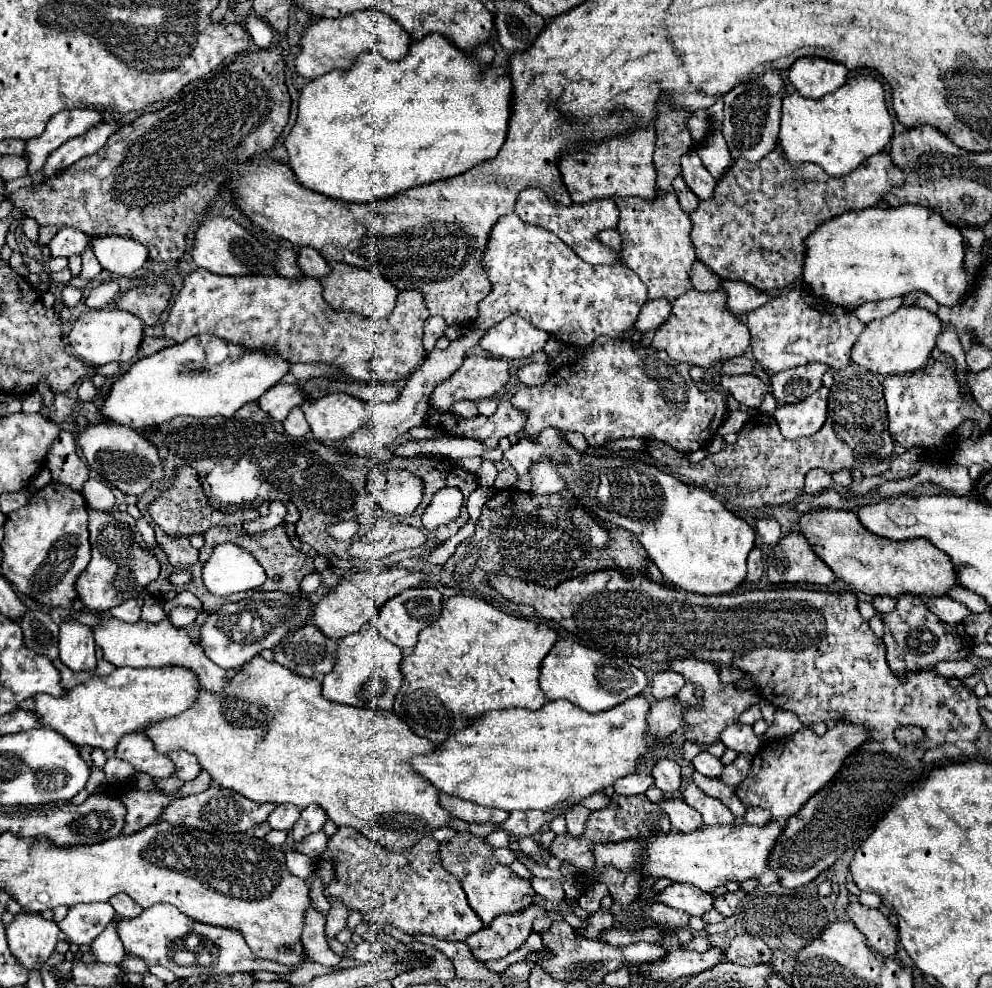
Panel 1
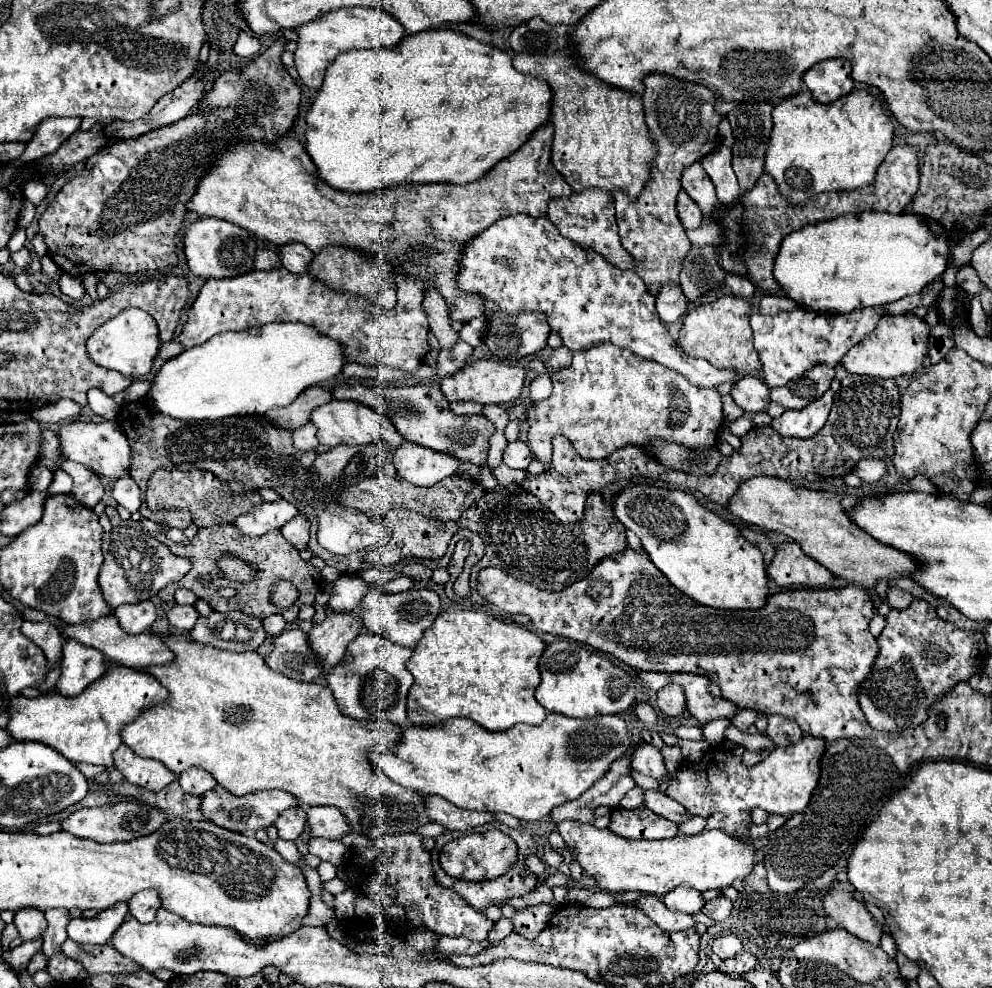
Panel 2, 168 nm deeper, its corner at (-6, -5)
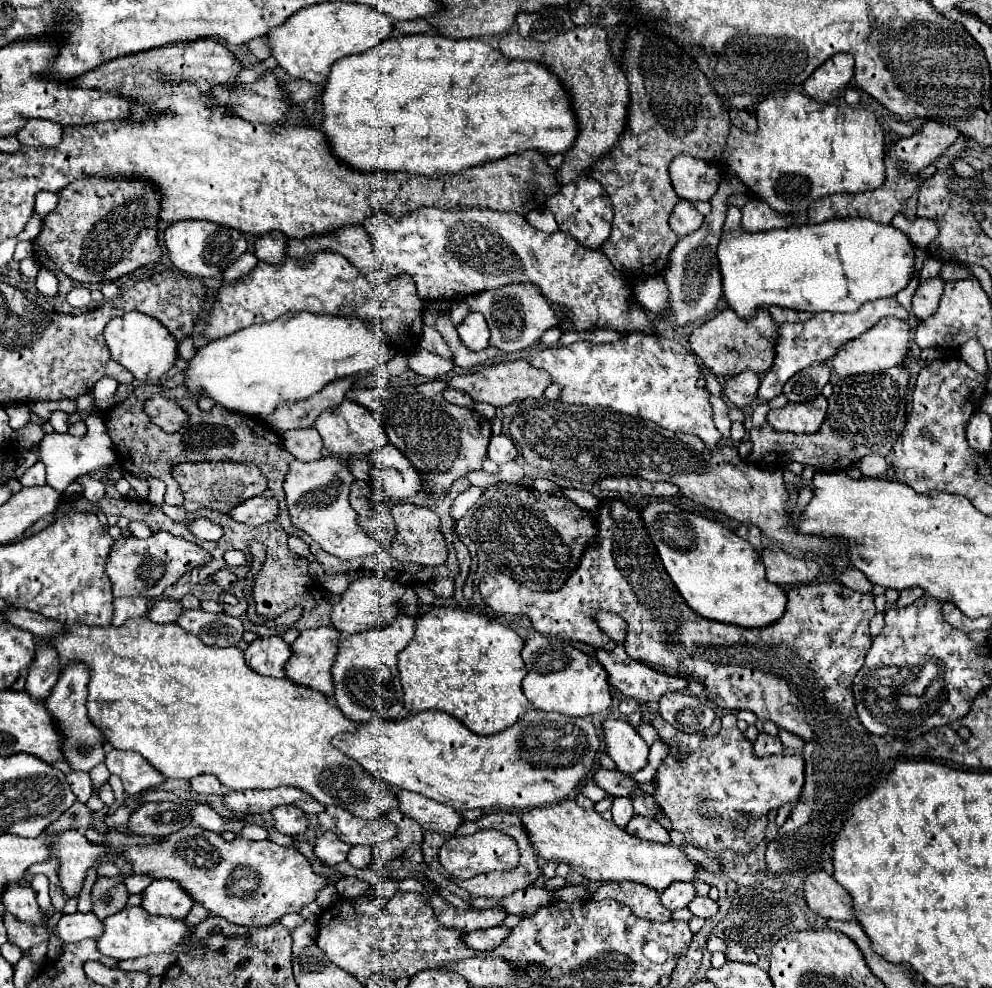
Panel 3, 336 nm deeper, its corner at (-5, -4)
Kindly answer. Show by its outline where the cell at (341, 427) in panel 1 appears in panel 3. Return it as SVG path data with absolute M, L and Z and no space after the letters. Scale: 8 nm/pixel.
M342 401L336 409L328 409L328 411L320 413L314 427L318 429L318 433L324 441L324 449L328 453L340 455L340 457L368 455L368 453L374 453L376 449L388 445L384 425L376 419L376 415L370 409L364 409L362 405L352 403L352 401Z

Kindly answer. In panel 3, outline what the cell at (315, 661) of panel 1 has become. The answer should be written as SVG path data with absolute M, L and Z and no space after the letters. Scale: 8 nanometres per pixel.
M258 637L244 651L246 663L260 675L284 677L284 665L292 657L292 647L282 637Z

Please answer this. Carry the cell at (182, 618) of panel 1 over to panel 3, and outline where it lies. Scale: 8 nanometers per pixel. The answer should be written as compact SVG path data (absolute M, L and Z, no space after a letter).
M162 599L152 605L152 609L148 611L148 617L156 623L176 623L176 617L180 617L182 611L184 611L184 607L180 601Z

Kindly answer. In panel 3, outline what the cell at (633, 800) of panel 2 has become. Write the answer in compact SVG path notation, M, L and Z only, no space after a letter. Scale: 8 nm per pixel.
M616 797L610 811L612 811L612 821L614 821L618 827L624 827L624 825L632 819L632 815L634 815L632 799L630 799L630 797Z

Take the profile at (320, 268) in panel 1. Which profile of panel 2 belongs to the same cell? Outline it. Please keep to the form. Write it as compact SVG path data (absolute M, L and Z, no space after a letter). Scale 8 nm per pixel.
M297 242L279 246L277 254L281 258L281 266L293 274L303 274L305 266L313 260L313 252L309 248L305 248L303 244L297 244Z

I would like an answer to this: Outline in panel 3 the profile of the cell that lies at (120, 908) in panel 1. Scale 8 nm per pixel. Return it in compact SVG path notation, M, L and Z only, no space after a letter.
M158 879L152 881L142 891L142 909L150 915L168 915L182 919L192 907L192 899L184 893L184 889L170 881L170 879Z

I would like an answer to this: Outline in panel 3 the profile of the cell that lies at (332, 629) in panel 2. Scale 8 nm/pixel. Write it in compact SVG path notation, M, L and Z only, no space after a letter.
M316 627L316 629L306 629L300 633L300 637L292 643L292 657L286 663L286 677L298 685L308 685L326 697L334 695L334 683L332 683L332 665L334 657L338 653L338 643L340 643L342 633L338 629L328 627Z

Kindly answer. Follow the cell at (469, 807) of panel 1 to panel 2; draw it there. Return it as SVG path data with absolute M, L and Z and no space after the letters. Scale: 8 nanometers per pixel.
M425 796L423 798L427 816L431 822L441 824L447 830L471 830L477 828L485 822L493 822L493 814L485 814L485 812L471 812L471 810L461 810L457 806L453 806L451 802L445 802L445 798L437 798L437 796Z

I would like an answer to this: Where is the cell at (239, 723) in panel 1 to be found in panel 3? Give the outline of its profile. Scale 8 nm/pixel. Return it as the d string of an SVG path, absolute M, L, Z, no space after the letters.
M140 617L140 619L132 619L126 621L126 625L122 627L88 627L88 625L68 625L68 633L64 637L52 639L52 645L58 649L60 655L60 667L64 667L68 661L84 661L90 665L92 677L88 683L88 717L90 721L100 727L104 733L108 733L108 743L116 749L128 749L128 751L136 751L140 753L152 767L156 767L164 777L172 777L172 779L192 779L196 775L202 773L214 773L222 785L226 785L228 789L234 791L242 791L242 789L272 789L272 787L280 787L280 785L292 785L296 783L302 791L306 791L308 795L312 795L312 799L316 799L322 805L336 805L342 809L348 809L348 813L362 817L362 819L376 819L380 815L388 815L392 809L398 809L398 797L396 793L390 791L390 787L382 781L378 781L376 777L372 777L370 773L364 773L364 769L360 769L360 765L356 761L352 761L348 755L340 753L340 749L336 749L332 745L332 737L338 733L354 733L358 731L356 723L350 721L348 717L344 717L344 713L332 703L332 699L328 699L326 695L320 695L318 691L304 687L304 685L294 685L294 681L290 679L276 679L276 677L262 677L256 675L256 671L252 671L244 659L244 651L238 647L208 647L202 641L198 641L196 635L186 633L184 629L180 629L176 623L164 623L158 625L154 621L148 621L148 617Z

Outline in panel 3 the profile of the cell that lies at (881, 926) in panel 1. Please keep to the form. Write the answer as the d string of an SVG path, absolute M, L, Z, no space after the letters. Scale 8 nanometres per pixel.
M816 871L804 881L804 899L814 913L826 919L856 921L856 915L852 913L852 897L848 897L848 891L824 871Z

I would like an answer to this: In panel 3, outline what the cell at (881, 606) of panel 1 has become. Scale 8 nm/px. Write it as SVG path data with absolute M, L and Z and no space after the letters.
M912 587L912 589L906 589L906 591L902 591L900 593L900 597L898 597L898 601L896 601L896 605L902 605L902 607L908 607L908 603L914 603L920 595L922 595L924 591L920 589L920 587Z

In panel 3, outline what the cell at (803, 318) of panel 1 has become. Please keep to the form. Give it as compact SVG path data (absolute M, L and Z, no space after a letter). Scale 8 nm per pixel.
M894 297L888 299L876 299L870 301L866 305L862 305L858 311L854 313L814 313L812 319L808 319L806 323L780 323L778 325L778 335L774 341L774 349L776 349L776 357L774 363L770 367L770 371L764 375L758 397L764 401L770 401L772 397L782 393L784 383L798 373L800 369L812 365L812 363L824 363L830 361L836 351L846 343L852 341L856 337L860 337L862 333L866 333L872 325L876 325L882 317L888 315L896 315L900 319L910 319L910 313L906 309L902 309Z

